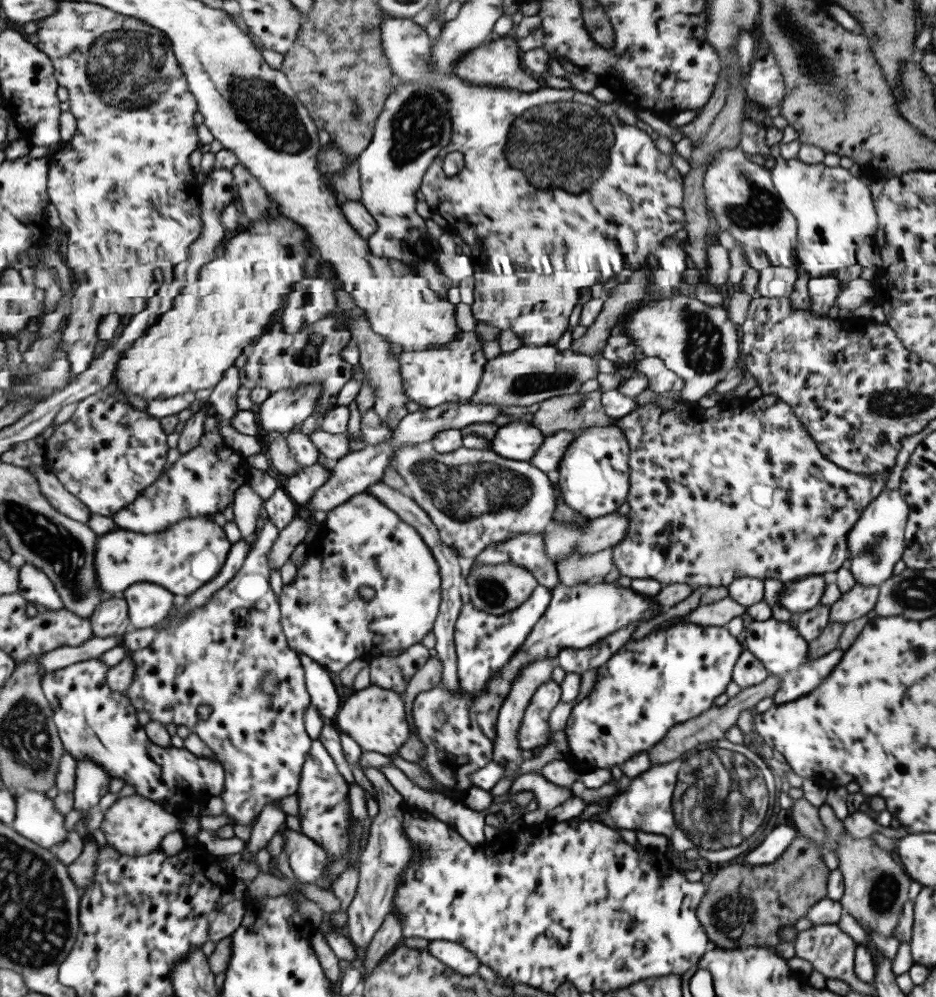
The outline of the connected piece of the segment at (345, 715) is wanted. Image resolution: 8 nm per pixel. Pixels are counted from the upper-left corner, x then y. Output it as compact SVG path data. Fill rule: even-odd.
M370 684L353 691L339 707L331 722L339 732L350 736L361 751L389 756L397 754L397 749L410 735L408 719L408 707L399 693Z

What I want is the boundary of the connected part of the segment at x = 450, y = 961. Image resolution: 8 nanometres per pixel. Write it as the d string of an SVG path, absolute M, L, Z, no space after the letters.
M445 940L429 941L426 950L428 954L433 955L447 968L463 976L475 974L477 966L480 964L475 955L455 942Z

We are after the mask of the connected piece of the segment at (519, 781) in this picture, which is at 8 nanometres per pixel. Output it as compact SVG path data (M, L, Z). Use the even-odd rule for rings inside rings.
M523 773L517 775L510 784L510 791L507 792L507 795L515 795L517 792L524 790L529 790L529 792L533 793L535 801L537 801L539 815L559 806L569 796L572 796L569 788L551 784L540 773Z

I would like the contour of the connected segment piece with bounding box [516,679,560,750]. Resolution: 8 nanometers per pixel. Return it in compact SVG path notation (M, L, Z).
M551 679L537 686L525 706L519 728L516 732L517 746L530 750L547 743L547 717L549 711L560 701L560 686Z

